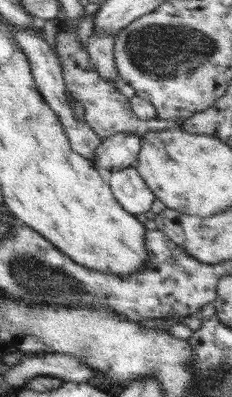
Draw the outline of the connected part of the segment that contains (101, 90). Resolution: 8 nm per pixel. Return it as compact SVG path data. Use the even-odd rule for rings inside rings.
M64 22L60 23L60 30L56 37L56 50L63 61L62 75L67 88L68 97L71 104L76 101L80 103L85 111L85 120L93 127L100 139L106 139L119 133L135 133L138 135L146 135L150 131L181 129L184 119L178 121L158 121L158 117L154 119L140 119L133 110L131 100L126 98L120 89L116 87L114 80L106 80L98 74L98 69L92 63L90 54L86 47L78 40L78 33L65 30ZM74 99L74 102L72 101Z

